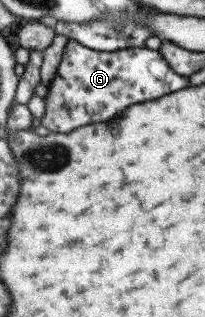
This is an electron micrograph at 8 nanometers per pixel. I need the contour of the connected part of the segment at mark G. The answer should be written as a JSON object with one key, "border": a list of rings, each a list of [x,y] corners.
{"border":[[[68,40],[55,77],[48,85],[48,92],[44,97],[45,112],[40,120],[50,132],[69,133],[84,125],[109,121],[129,106],[143,103],[143,101],[151,101],[151,99],[159,99],[167,93],[173,93],[173,91],[179,91],[185,87],[189,87],[189,77],[175,73],[159,50],[151,50],[147,46],[137,46],[112,52],[97,51],[85,47],[78,41]]]}

